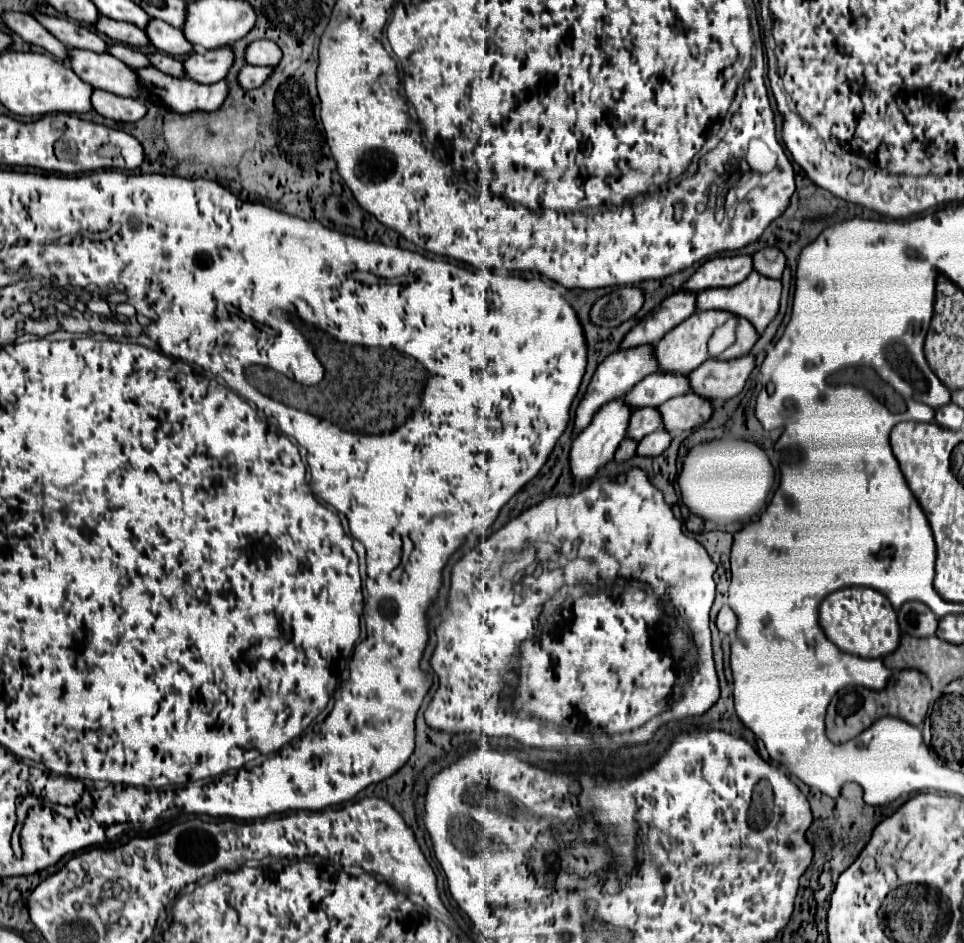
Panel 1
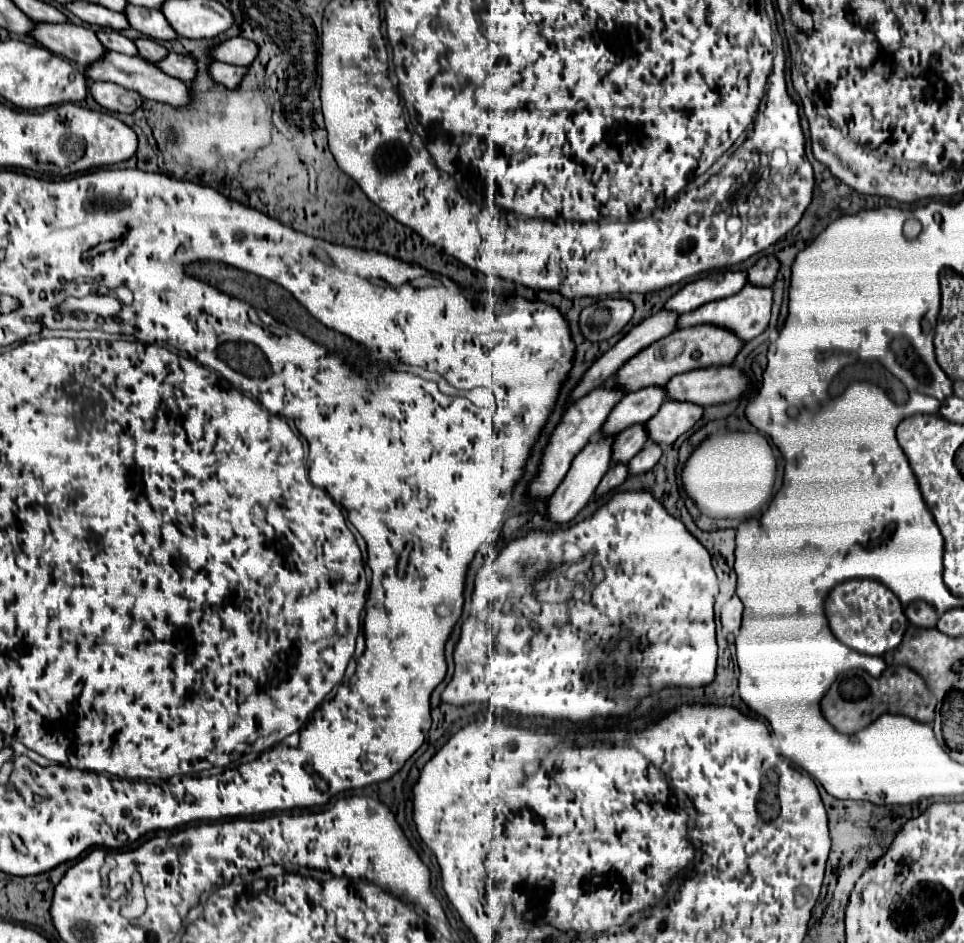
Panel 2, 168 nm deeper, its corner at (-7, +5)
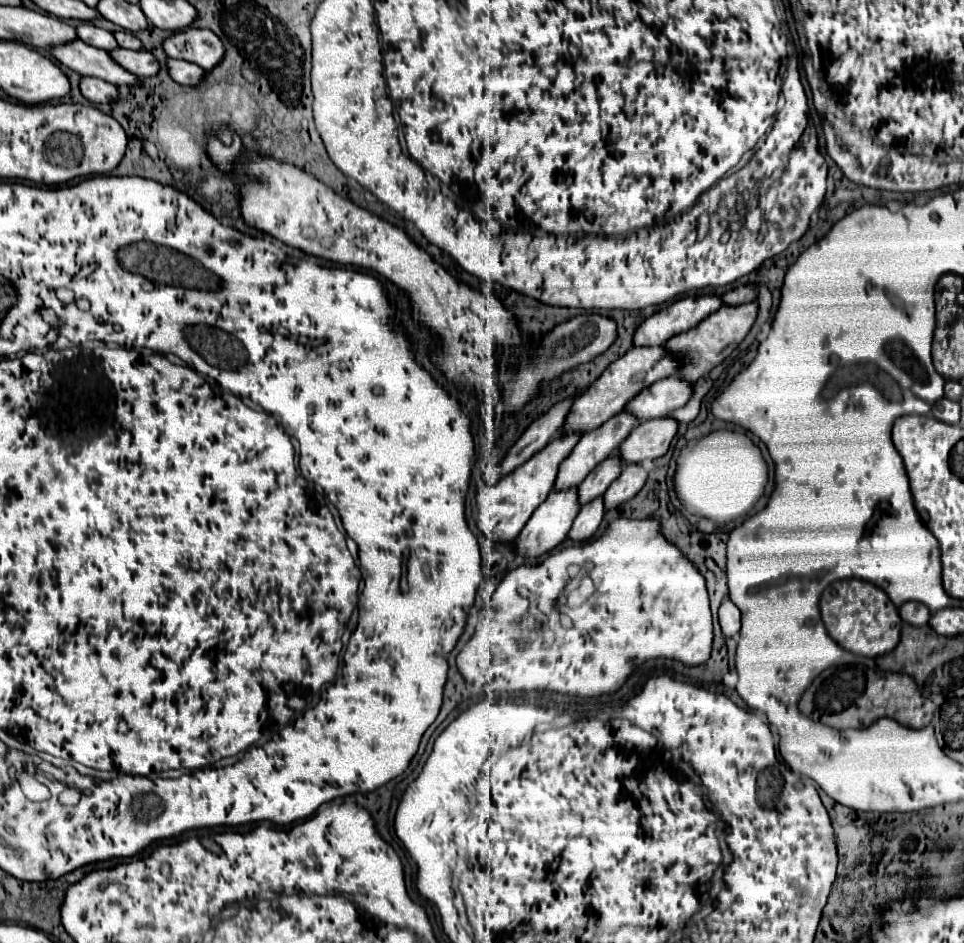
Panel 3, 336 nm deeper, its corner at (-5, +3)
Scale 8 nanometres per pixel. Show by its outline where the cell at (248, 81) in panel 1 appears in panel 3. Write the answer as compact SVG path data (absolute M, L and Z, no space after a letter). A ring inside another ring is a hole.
M167 59L167 71L169 77L181 85L197 85L205 71L199 65L191 65L189 61L181 59Z

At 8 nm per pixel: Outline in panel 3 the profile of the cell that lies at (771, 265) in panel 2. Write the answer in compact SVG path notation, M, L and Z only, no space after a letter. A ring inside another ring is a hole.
M739 285L727 293L721 295L721 301L723 305L743 305L743 303L751 303L755 301L755 293L753 293L753 287L751 285Z

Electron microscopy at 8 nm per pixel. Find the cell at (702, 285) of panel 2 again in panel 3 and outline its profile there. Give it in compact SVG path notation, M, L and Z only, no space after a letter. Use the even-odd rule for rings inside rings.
M717 295L679 299L667 305L665 309L657 311L649 319L645 319L635 329L633 347L665 345L669 337L697 327L697 323L701 323L705 317L709 317L719 307L721 307L721 299Z

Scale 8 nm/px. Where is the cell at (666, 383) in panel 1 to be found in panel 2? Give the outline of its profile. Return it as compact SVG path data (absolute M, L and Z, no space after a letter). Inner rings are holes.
M645 387L643 391L631 391L631 395L625 395L613 407L601 433L619 435L625 427L633 423L647 423L647 419L651 419L651 415L659 411L663 401L667 401L665 387Z

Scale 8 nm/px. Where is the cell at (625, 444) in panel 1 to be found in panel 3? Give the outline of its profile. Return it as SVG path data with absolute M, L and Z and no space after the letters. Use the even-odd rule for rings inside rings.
M597 497L597 501L591 501L589 505L579 509L579 513L573 521L573 527L569 529L567 539L587 541L597 531L597 527L601 525L601 519L603 519L603 499Z

